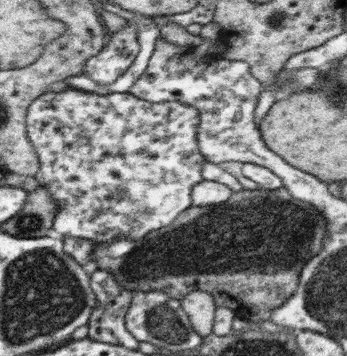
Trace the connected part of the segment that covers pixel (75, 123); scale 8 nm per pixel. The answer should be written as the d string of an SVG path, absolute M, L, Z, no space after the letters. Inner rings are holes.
M72 87L61 92L48 91L43 93L39 98L31 102L27 108L26 127L27 136L39 156L41 167L35 173L35 178L49 194L57 201L59 212L55 215L53 228L61 233L64 238L77 237L89 239L93 243L107 243L113 239L128 238L137 240L143 238L145 234L153 232L158 228L169 226L177 215L186 211L191 207L191 192L192 188L203 180L201 170L207 164L208 160L199 151L199 143L197 143L197 128L199 126L199 109L181 103L179 101L163 101L152 103L148 100L137 98L131 92L115 92L107 94L107 96L99 96L95 92L85 92Z

